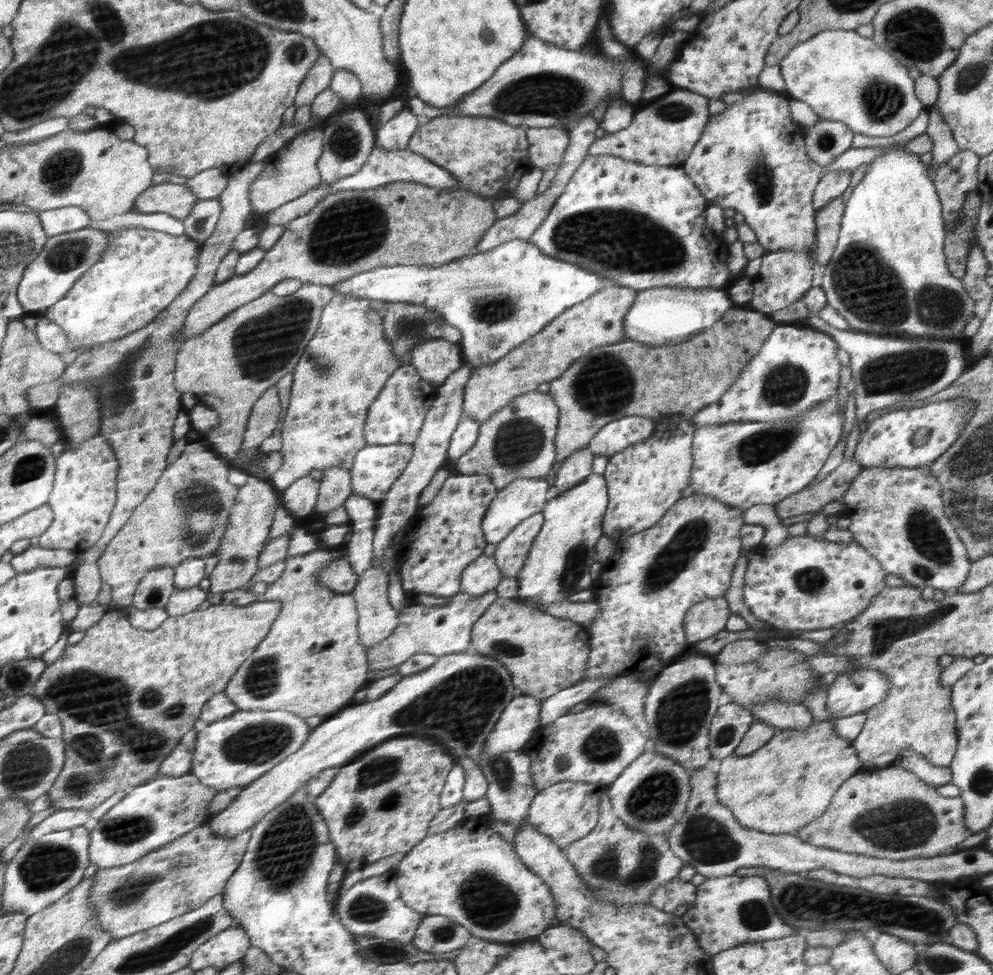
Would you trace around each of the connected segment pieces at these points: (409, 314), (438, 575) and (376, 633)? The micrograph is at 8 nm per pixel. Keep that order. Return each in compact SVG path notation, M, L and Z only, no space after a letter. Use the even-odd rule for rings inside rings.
M408 302L388 303L384 318L384 337L388 338L394 357L400 366L409 364L414 345L424 339L444 338L441 324L442 314L428 310L426 306L411 305Z
M452 472L439 494L422 509L418 509L409 520L405 528L402 546L397 553L396 570L402 575L402 589L404 594L412 599L418 593L450 597L460 591L461 574L466 566L482 557L484 552L484 533L482 520L490 502L499 494L498 488L491 482L486 474L460 474Z
M374 561L348 595L355 599L360 642L368 649L392 636L399 624L399 611L392 606L387 592L388 571L373 568L372 564Z

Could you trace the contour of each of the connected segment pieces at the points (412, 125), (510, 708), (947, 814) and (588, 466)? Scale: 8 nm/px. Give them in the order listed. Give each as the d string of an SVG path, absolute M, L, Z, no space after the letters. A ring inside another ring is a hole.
M408 107L400 110L396 117L381 124L375 130L376 146L388 150L406 149L410 136L418 130L418 118Z
M529 695L515 697L503 710L493 731L484 741L484 756L519 752L540 724L540 700Z
M893 763L891 766L864 770L863 772L857 772L855 775L856 777L850 777L848 780L844 781L844 786L840 786L834 793L828 808L822 816L819 816L816 820L808 823L808 825L796 832L797 836L800 837L802 841L812 843L812 845L816 846L832 847L834 849L840 849L841 851L850 851L850 853L859 852L860 854L889 859L938 858L940 855L956 854L958 849L964 850L961 846L962 842L968 840L968 837L972 835L972 832L964 828L964 809L966 807L963 804L963 799L960 797L944 797L944 795L936 793L935 785L922 781L922 779L914 774L914 772L904 767L900 767L897 763Z
M589 447L582 448L575 454L570 454L560 464L560 469L554 475L553 486L551 486L553 493L561 495L578 482L582 482L586 477L591 476L595 456Z

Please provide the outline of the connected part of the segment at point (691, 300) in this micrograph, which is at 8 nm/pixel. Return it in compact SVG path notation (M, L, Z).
M658 286L637 292L635 304L624 318L624 338L650 345L681 343L718 322L735 305L727 291L714 288Z

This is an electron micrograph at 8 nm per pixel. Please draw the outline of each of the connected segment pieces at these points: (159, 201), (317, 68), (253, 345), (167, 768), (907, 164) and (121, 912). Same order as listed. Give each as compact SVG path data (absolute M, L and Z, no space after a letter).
M166 183L152 186L136 204L136 211L144 214L168 213L186 221L201 198L190 185Z
M324 54L316 60L315 66L312 66L311 72L305 82L299 87L299 94L296 94L294 108L302 108L306 104L312 104L319 96L320 92L327 90L334 77L334 70L330 60Z
M310 282L302 283L300 289L288 296L276 296L268 290L254 301L248 302L243 308L232 312L222 322L208 328L204 334L190 338L186 344L183 344L182 350L178 353L178 370L176 371L176 386L179 390L184 393L192 392L196 396L222 392L224 394L222 400L230 402L230 410L224 410L219 427L208 433L209 440L216 450L228 460L236 459L243 450L244 434L247 431L255 402L268 389L275 386L282 376L295 370L306 345L318 332L324 308L334 296L332 285L317 285Z
M195 728L183 738L179 748L166 758L166 762L162 764L162 768L159 770L159 774L181 777L192 773L200 732L200 729Z
M904 146L890 147L882 155L874 157L848 198L842 231L834 256L826 265L821 287L828 306L848 321L851 330L892 337L962 339L970 318L975 316L974 300L961 279L954 279L948 270L944 251L947 230L942 203L925 159L916 153L906 152Z
M210 824L202 825L174 842L148 854L139 861L115 867L99 867L95 874L90 907L98 913L104 930L112 932L116 939L134 936L140 932L164 925L165 922L192 913L205 906L216 895L227 889L244 860L247 845L250 844L252 829L240 836L220 838Z

